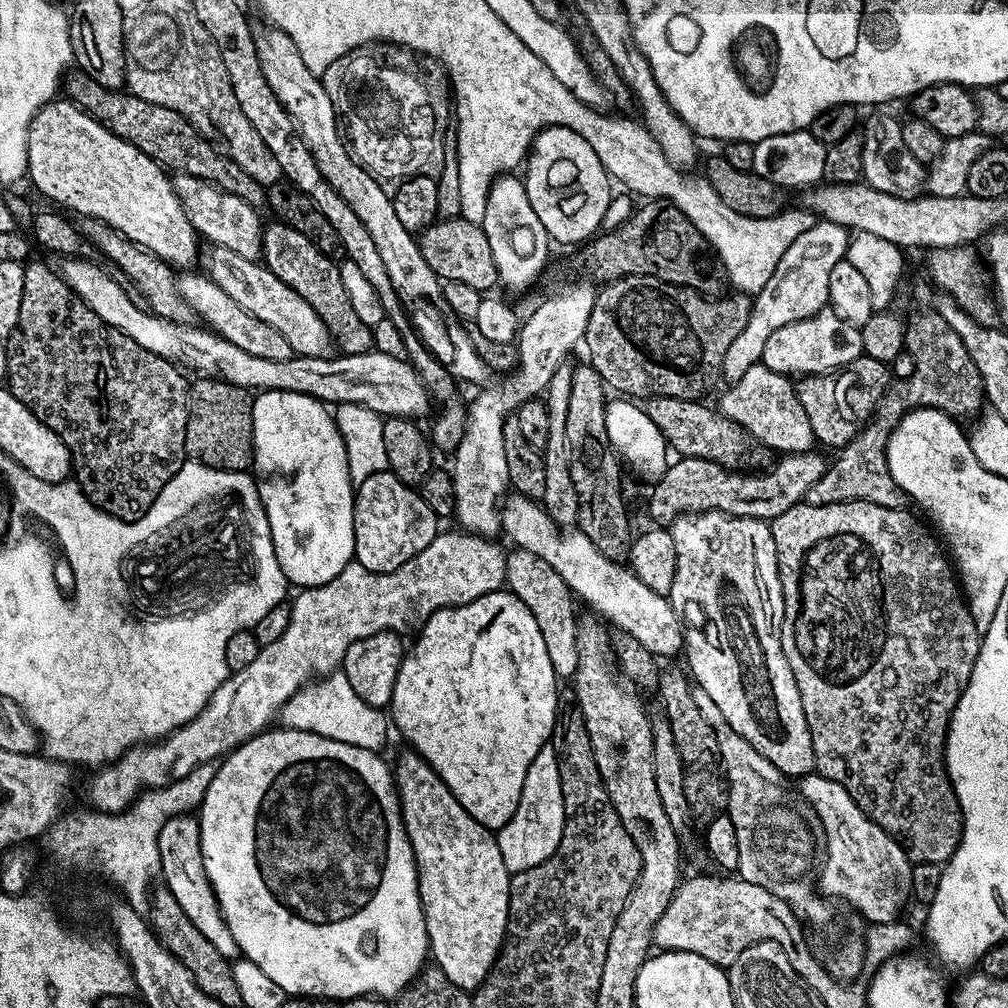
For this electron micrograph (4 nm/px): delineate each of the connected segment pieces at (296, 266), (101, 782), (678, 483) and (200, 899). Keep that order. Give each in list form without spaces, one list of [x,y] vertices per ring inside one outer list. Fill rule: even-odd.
[[[272,222],[272,225],[269,223],[264,229],[262,263],[274,274],[278,274],[278,278],[282,278],[286,286],[302,294],[302,298],[306,298],[310,306],[314,306],[318,318],[326,322],[326,330],[330,330],[335,347],[343,355],[353,356],[373,351],[372,329],[366,326],[366,322],[362,322],[362,318],[358,318],[354,306],[350,306],[350,298],[346,298],[346,286],[342,286],[337,261],[319,252],[314,242],[306,238],[306,234],[298,234],[298,230],[279,222]]]
[[[463,530],[455,531],[441,531],[430,542],[430,546],[426,546],[426,550],[422,550],[393,572],[371,572],[353,560],[330,582],[297,591],[296,601],[291,601],[290,604],[292,613],[290,626],[286,626],[286,634],[282,634],[278,642],[263,645],[258,658],[254,658],[254,662],[250,662],[246,670],[233,672],[227,680],[222,681],[214,690],[210,702],[206,702],[206,706],[190,722],[173,730],[163,740],[141,744],[122,753],[115,762],[93,771],[92,781],[88,784],[88,800],[92,803],[89,805],[97,812],[123,812],[141,792],[167,788],[175,780],[190,775],[194,769],[219,761],[233,748],[265,731],[277,719],[284,703],[305,684],[313,678],[323,678],[328,673],[337,671],[344,663],[346,650],[354,642],[370,638],[370,634],[379,632],[404,634],[407,633],[407,628],[418,630],[440,608],[456,608],[459,604],[469,604],[486,594],[501,591],[506,584],[508,552],[500,549],[495,544],[495,539],[474,536]]]
[[[818,452],[784,454],[777,459],[780,461],[776,465],[773,463],[767,470],[756,471],[723,468],[713,460],[693,456],[673,459],[663,478],[651,485],[648,512],[660,526],[671,525],[679,516],[698,512],[724,512],[728,516],[749,516],[771,522],[778,514],[801,503],[810,486],[814,486],[829,469],[829,461],[824,461]]]
[[[192,814],[171,816],[158,834],[158,854],[160,855],[159,875],[164,875],[163,883],[170,890],[170,894],[174,894],[174,898],[178,898],[178,906],[182,906],[186,918],[190,918],[190,922],[194,922],[194,926],[198,926],[202,935],[218,949],[218,954],[229,958],[239,957],[241,955],[240,947],[234,942],[234,934],[230,934],[230,926],[226,926],[224,916],[220,913],[220,903],[216,901],[212,884],[206,878],[202,850],[200,849],[199,819]]]

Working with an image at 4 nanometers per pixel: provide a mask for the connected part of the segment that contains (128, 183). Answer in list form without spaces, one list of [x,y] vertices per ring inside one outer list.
[[[53,99],[43,108],[39,108],[30,122],[27,179],[32,179],[33,186],[46,199],[61,204],[56,205],[61,209],[73,208],[74,211],[81,212],[81,217],[109,224],[126,239],[141,244],[173,269],[191,269],[196,260],[198,233],[188,220],[184,204],[176,193],[176,185],[170,179],[169,173],[130,142],[110,134],[110,130],[103,128],[93,116],[87,116],[71,99],[60,99]]]

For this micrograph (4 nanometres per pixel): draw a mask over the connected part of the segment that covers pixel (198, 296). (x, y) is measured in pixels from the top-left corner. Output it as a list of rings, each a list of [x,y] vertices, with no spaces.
[[[188,270],[177,277],[179,292],[186,298],[187,304],[195,310],[197,317],[207,327],[224,340],[233,342],[239,349],[244,349],[248,354],[257,355],[258,358],[282,361],[294,355],[292,347],[286,338],[272,326],[266,325],[261,319],[254,318],[248,311],[242,310],[238,302],[230,294],[213,282],[211,277],[195,271]]]

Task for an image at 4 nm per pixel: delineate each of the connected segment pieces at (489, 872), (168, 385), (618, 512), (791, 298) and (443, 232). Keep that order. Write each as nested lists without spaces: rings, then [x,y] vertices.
[[[404,750],[404,753],[397,758],[396,764],[394,760],[394,779],[396,781],[396,794],[400,797],[400,815],[404,818],[404,829],[408,835],[408,841],[410,842],[412,853],[416,859],[416,872],[420,876],[420,905],[424,908],[431,959],[434,961],[435,967],[440,968],[442,974],[446,974],[446,978],[450,978],[450,982],[454,982],[454,986],[465,988],[467,992],[471,994],[475,992],[476,987],[488,977],[488,972],[494,966],[496,956],[500,953],[500,947],[504,944],[504,935],[506,934],[506,926],[508,925],[510,874],[502,862],[502,850],[498,850],[496,832],[478,823],[471,814],[461,806],[458,802],[458,798],[454,798],[454,794],[450,794],[446,782],[442,782],[440,775],[436,773],[433,768],[429,768],[427,762],[416,752]]]
[[[29,263],[24,270],[26,314],[21,315],[16,328],[6,340],[8,345],[6,387],[14,394],[14,398],[18,398],[18,402],[27,406],[43,424],[50,426],[50,430],[54,430],[54,434],[58,434],[58,438],[62,438],[62,442],[72,455],[75,483],[79,484],[84,491],[85,498],[96,508],[102,509],[108,516],[114,516],[125,522],[139,521],[163,493],[164,488],[172,480],[172,475],[181,471],[183,464],[180,463],[185,463],[184,443],[186,442],[186,422],[188,421],[189,377],[184,377],[185,373],[173,361],[138,346],[138,342],[134,342],[134,338],[122,334],[117,328],[111,328],[110,325],[104,324],[102,318],[98,318],[98,314],[94,314],[94,310],[90,310],[90,306],[86,306],[86,302],[82,302],[82,298],[78,298],[78,294],[74,294],[74,290],[55,267],[47,268],[44,264],[31,264]]]
[[[584,362],[581,368],[573,367],[570,403],[566,410],[566,442],[570,442],[570,478],[574,478],[574,491],[578,494],[576,524],[606,558],[624,562],[629,559],[634,531],[628,521],[624,496],[620,493],[621,458],[612,448],[606,430],[609,401],[605,382],[591,363]]]
[[[823,218],[817,219],[806,230],[806,234],[794,238],[790,250],[782,254],[778,266],[774,266],[774,274],[770,274],[770,282],[755,293],[752,300],[752,313],[748,316],[748,325],[730,342],[730,350],[726,350],[726,358],[722,365],[722,376],[731,382],[742,378],[750,366],[761,363],[764,359],[766,341],[774,330],[788,326],[790,322],[798,322],[802,318],[810,318],[828,307],[830,294],[830,270],[838,266],[838,262],[848,254],[849,229],[843,228]]]
[[[463,218],[437,219],[436,223],[419,233],[418,243],[422,258],[426,258],[426,266],[430,266],[430,270],[434,270],[434,274],[439,276],[441,281],[466,282],[466,286],[474,286],[474,290],[482,294],[491,289],[488,287],[492,283],[497,283],[496,264],[492,260],[490,242],[481,225]]]

